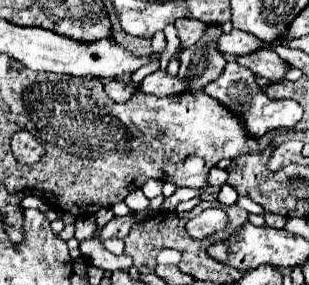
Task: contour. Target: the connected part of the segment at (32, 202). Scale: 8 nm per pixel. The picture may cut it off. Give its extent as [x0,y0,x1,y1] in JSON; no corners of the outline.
[21,195,50,213]

